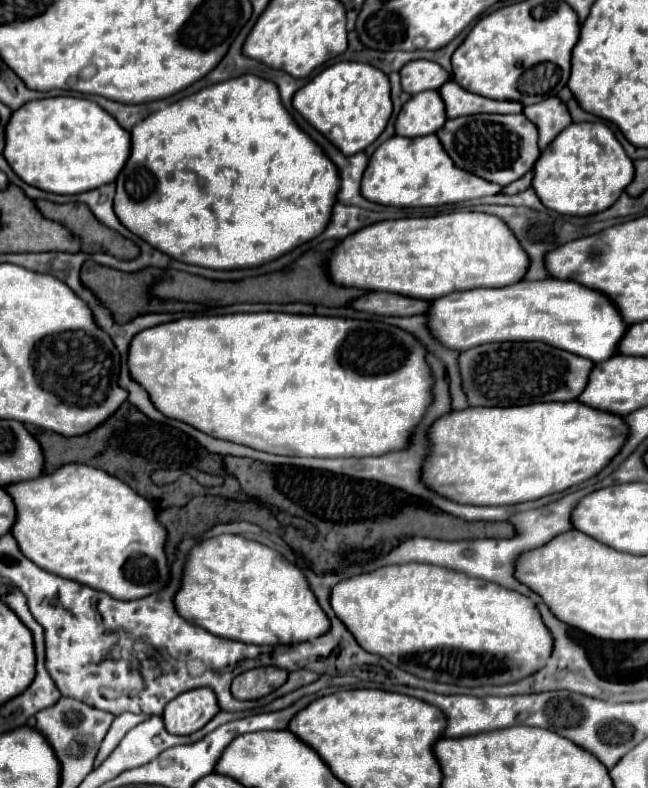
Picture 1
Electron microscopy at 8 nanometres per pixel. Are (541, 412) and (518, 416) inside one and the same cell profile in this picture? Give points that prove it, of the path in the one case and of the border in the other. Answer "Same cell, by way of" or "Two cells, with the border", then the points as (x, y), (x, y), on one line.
Same cell, by way of (529, 418)

